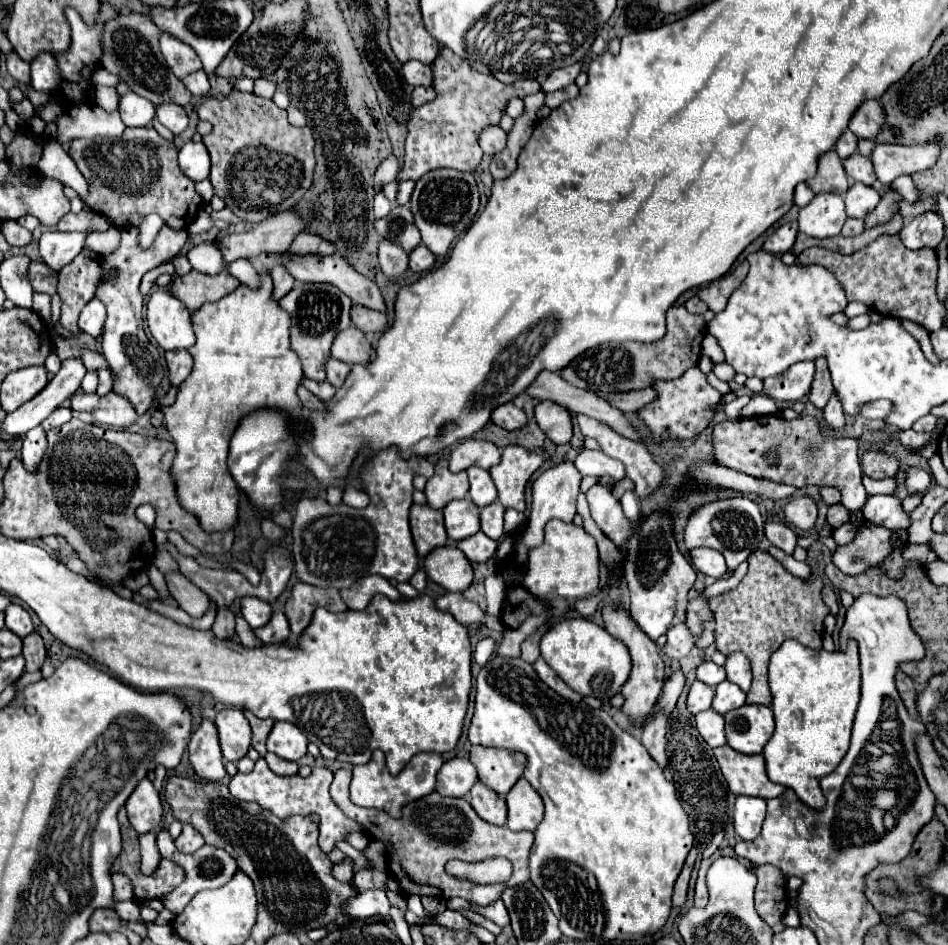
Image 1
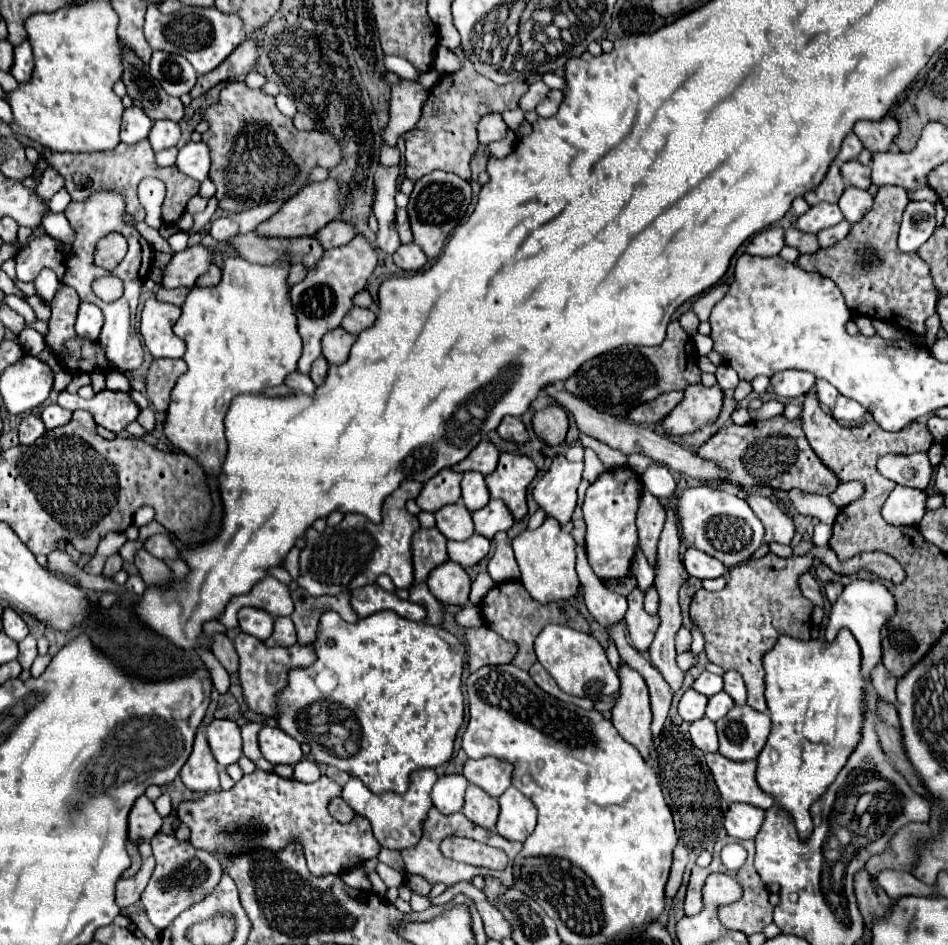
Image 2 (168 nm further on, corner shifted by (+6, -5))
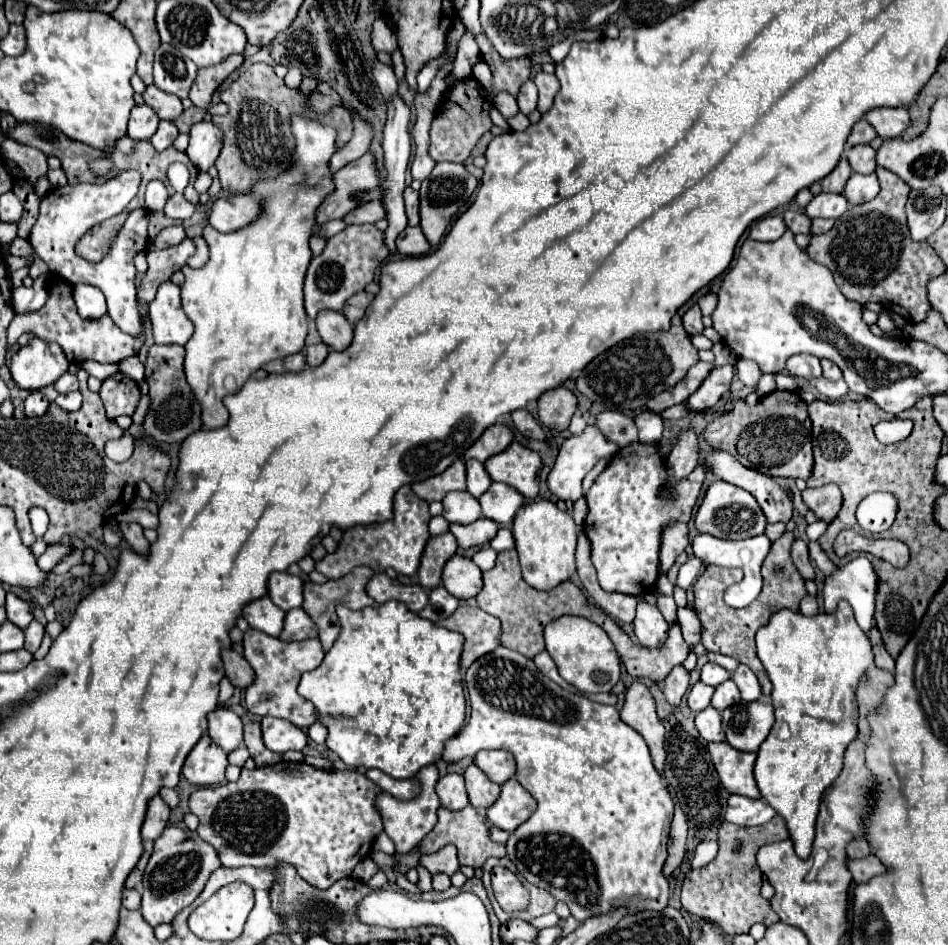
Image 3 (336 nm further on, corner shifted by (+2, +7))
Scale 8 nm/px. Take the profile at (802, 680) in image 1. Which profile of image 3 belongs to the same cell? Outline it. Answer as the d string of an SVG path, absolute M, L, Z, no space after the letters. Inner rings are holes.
M842 600L832 614L820 612L814 616L804 616L786 608L774 612L770 622L756 634L756 650L770 682L774 684L772 706L776 712L776 722L770 736L758 750L754 778L760 796L786 820L790 840L794 842L794 852L800 858L806 858L812 852L820 796L842 770L844 752L858 734L858 706L854 700L854 688L858 684L858 676L874 664L874 654L866 632L856 624L852 608L846 600Z

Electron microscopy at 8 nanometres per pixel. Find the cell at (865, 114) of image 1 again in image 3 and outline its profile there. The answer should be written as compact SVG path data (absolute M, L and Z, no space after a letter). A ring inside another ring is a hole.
M874 108L866 112L864 118L874 126L878 136L884 140L900 136L910 124L906 108Z

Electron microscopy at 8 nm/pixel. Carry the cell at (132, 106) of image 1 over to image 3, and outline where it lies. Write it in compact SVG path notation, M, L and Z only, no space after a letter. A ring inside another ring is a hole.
M142 104L142 106L134 106L132 108L132 116L130 116L130 124L128 124L128 136L134 140L150 140L150 136L156 132L160 118L156 116L156 112Z

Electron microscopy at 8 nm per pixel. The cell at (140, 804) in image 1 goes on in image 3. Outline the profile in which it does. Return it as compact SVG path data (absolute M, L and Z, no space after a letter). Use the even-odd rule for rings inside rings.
M156 796L150 802L148 812L146 812L146 820L144 820L144 826L142 826L142 838L144 840L152 840L152 842L156 838L160 838L160 834L168 826L168 818L170 818L168 804L160 796Z

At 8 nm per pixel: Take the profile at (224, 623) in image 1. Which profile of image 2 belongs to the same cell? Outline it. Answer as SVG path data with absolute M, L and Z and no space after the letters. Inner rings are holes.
M214 634L210 648L218 662L228 670L228 674L234 674L238 670L238 654L226 634Z

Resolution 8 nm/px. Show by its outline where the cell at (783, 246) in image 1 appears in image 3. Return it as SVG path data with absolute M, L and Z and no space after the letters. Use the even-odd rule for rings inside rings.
M766 216L766 218L760 218L750 230L752 230L754 240L772 242L784 234L786 226L784 226L784 220L780 216Z

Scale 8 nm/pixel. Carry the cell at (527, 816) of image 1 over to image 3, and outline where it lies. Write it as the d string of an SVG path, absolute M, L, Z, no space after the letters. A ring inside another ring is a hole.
M510 778L506 784L502 784L502 792L498 800L486 810L486 816L496 828L514 832L522 822L530 818L534 808L536 800L518 784L516 778Z

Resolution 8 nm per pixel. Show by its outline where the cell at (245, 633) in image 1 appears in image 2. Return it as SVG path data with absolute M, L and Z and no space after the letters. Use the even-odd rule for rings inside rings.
M240 632L234 638L234 646L236 646L236 652L240 656L240 682L242 682L242 688L244 688L246 704L254 712L264 714L268 718L274 716L276 694L286 686L288 670L298 668L298 666L310 666L316 660L314 650L310 646L294 644L294 646L288 646L288 648L284 648L284 646L268 648L268 646L264 646L264 642L260 642L258 638L244 634L244 632Z

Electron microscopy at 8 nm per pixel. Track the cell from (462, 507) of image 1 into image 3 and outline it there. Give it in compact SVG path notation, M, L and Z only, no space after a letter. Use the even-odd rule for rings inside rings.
M448 492L442 504L444 504L442 516L448 522L470 524L482 516L480 504L474 496L470 496L470 492Z

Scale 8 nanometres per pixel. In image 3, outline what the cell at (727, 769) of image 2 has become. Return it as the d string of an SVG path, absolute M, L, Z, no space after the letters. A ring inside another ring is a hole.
M718 742L718 744L710 744L710 756L722 786L730 794L742 794L748 798L760 796L754 780L756 754L734 750L728 742Z

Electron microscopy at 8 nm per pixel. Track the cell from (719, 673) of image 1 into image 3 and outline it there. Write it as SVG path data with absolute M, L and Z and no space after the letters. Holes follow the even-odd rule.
M708 662L708 664L704 664L702 666L702 676L700 676L700 680L704 682L704 684L708 684L708 686L720 686L722 682L726 682L730 678L730 674L722 668L722 666L718 666L718 664L712 664L712 662Z

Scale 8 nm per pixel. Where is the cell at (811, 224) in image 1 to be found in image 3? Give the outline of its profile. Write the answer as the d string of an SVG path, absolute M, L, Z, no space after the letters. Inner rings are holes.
M822 192L814 196L814 200L806 206L806 214L810 218L840 218L848 208L848 200L842 194Z

